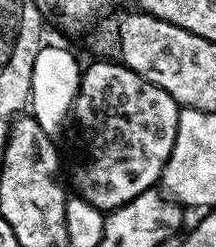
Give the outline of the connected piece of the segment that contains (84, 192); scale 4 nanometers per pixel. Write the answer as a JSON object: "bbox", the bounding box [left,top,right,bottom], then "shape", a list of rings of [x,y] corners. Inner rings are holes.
{"bbox":[71,59,182,211],"shape":[[[109,59],[94,61],[94,65],[84,66],[77,98],[73,101],[71,110],[72,120],[77,120],[77,129],[85,144],[85,158],[74,171],[73,181],[77,184],[76,192],[87,199],[87,203],[102,211],[112,211],[131,203],[131,199],[143,195],[160,182],[167,167],[167,159],[171,159],[171,147],[175,147],[182,106],[171,99],[167,91],[155,87],[155,83],[147,83],[147,79],[135,75],[135,71],[131,71],[126,65]]]}

